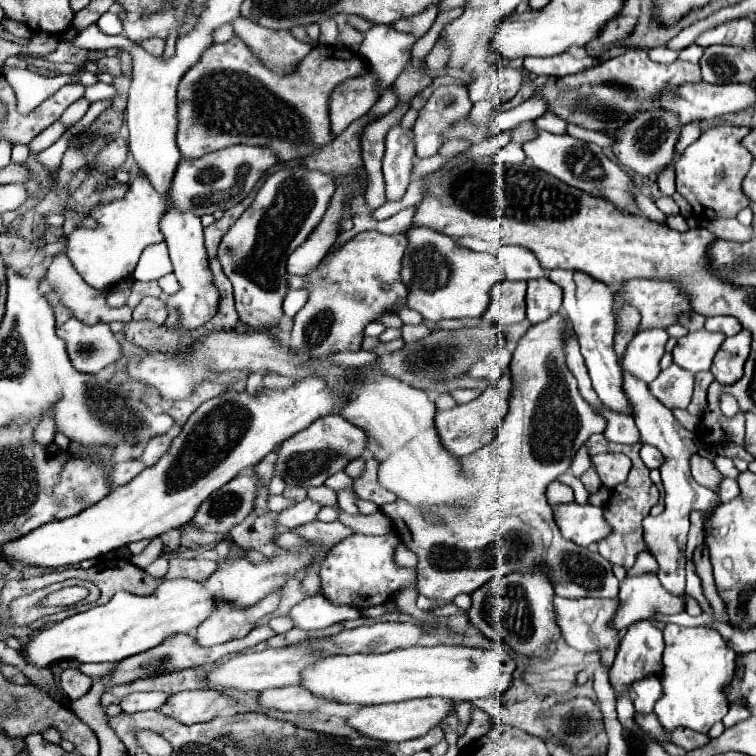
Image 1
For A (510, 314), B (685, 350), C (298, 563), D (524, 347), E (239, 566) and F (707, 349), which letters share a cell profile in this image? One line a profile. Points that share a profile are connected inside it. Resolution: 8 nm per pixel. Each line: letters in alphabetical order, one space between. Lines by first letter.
A
B F
C E
D

